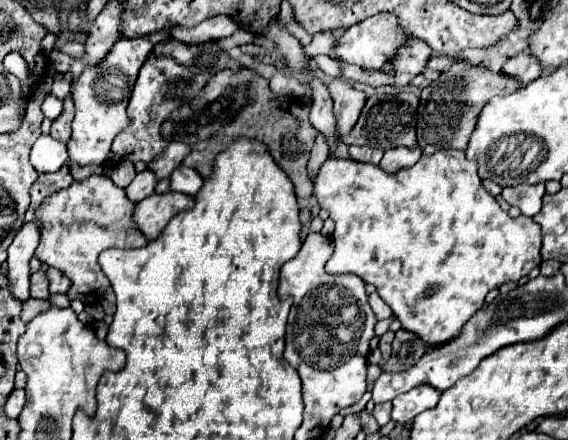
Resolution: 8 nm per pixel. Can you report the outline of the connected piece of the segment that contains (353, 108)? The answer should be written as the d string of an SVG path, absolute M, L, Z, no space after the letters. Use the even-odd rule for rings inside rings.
M333 79L327 85L327 89L335 103L333 111L337 117L339 135L347 135L359 119L359 113L363 109L363 101L365 101L365 93L355 89L351 83L347 83L343 79Z

